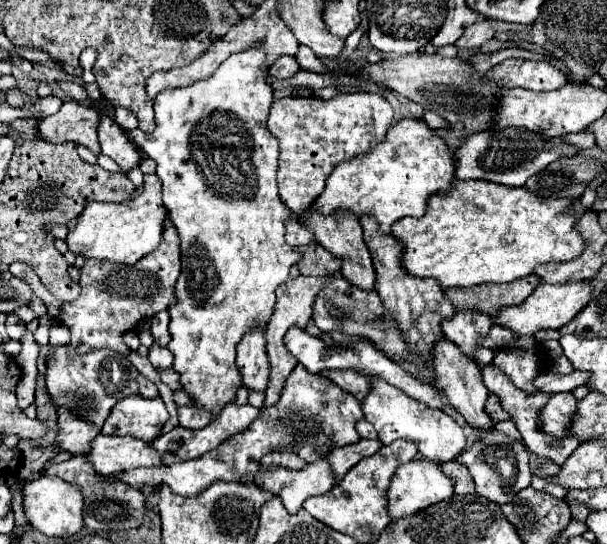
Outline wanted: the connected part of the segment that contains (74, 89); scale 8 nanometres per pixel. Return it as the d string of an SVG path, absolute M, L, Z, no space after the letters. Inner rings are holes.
M61 83L59 85L63 89L63 93L75 101L91 101L87 89L81 83Z

